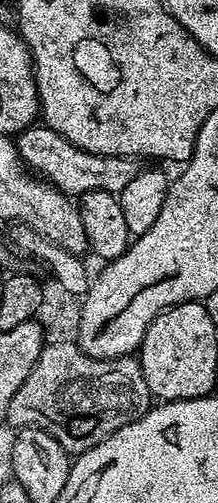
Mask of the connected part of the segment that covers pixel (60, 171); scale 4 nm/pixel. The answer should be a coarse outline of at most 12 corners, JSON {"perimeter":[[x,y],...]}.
{"perimeter":[[43,124],[16,138],[26,166],[77,198],[124,190],[135,157],[80,150]]}

